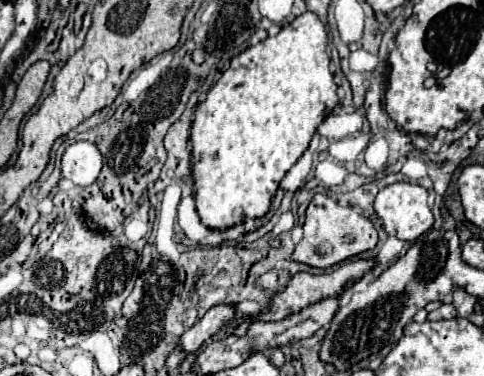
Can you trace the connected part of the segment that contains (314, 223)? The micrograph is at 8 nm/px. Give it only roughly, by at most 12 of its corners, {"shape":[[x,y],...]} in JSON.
{"shape":[[324,193],[310,201],[292,261],[338,265],[374,249],[362,213]]}

